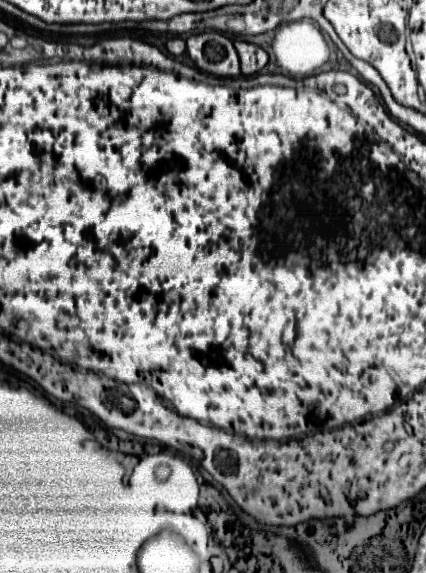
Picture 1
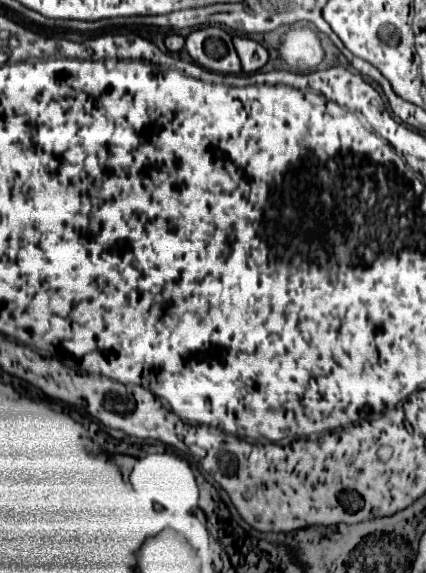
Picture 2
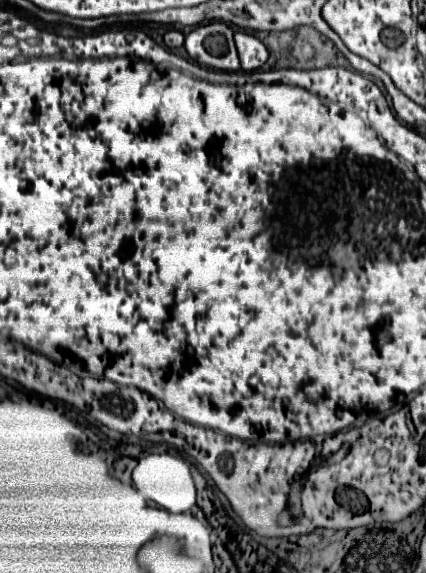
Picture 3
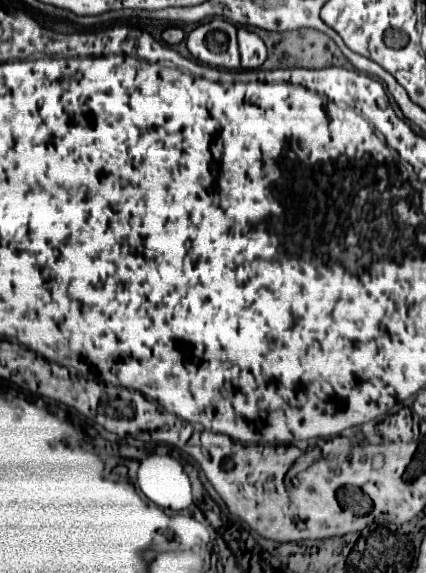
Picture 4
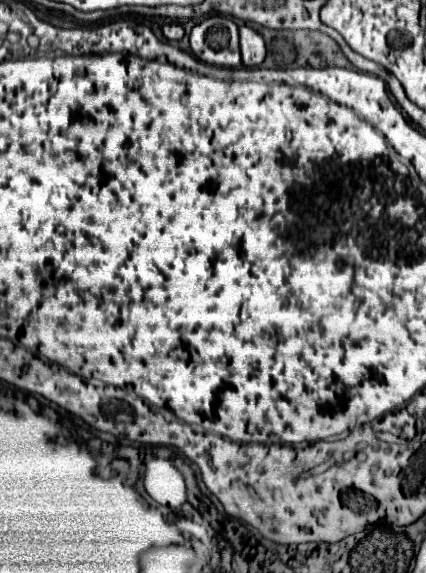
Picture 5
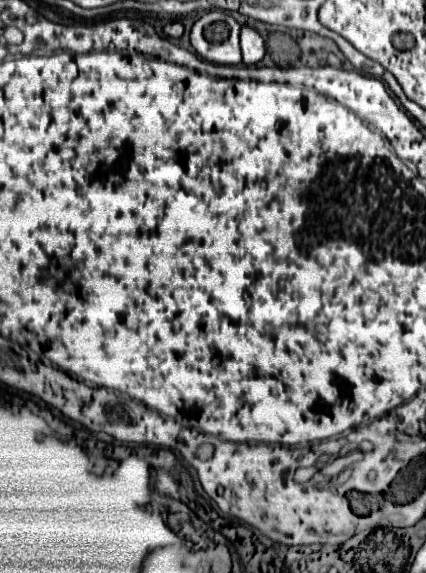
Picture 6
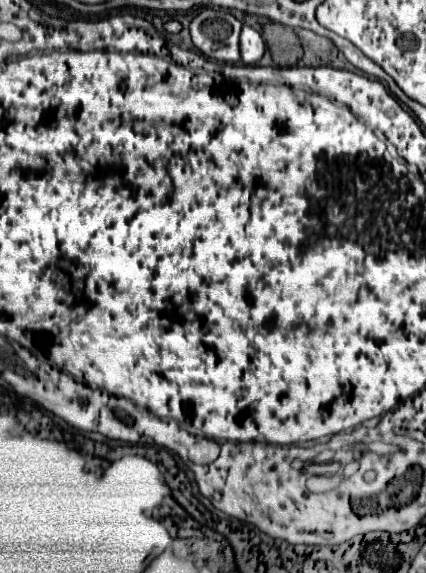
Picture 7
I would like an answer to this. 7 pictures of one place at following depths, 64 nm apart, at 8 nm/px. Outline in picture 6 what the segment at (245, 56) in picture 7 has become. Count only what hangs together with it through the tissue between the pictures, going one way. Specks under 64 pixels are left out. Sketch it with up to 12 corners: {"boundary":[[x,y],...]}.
{"boundary":[[242,26],[240,48],[246,66],[258,64],[266,52],[264,38]]}

